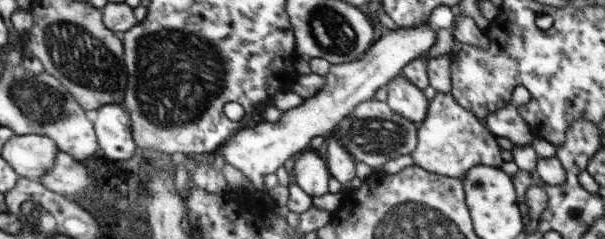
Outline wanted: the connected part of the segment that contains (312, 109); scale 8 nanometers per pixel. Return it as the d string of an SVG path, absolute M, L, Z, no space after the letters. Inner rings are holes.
M429 23L414 28L399 27L382 34L362 60L332 64L325 74L324 86L314 96L304 99L301 105L284 112L278 122L262 121L252 128L240 129L210 154L217 158L220 165L228 164L240 169L255 189L267 191L264 176L274 174L279 166L284 166L286 160L304 150L314 136L332 136L339 123L351 115L360 103L374 99L376 91L399 76L403 67L427 54L434 46L436 37L437 30Z

